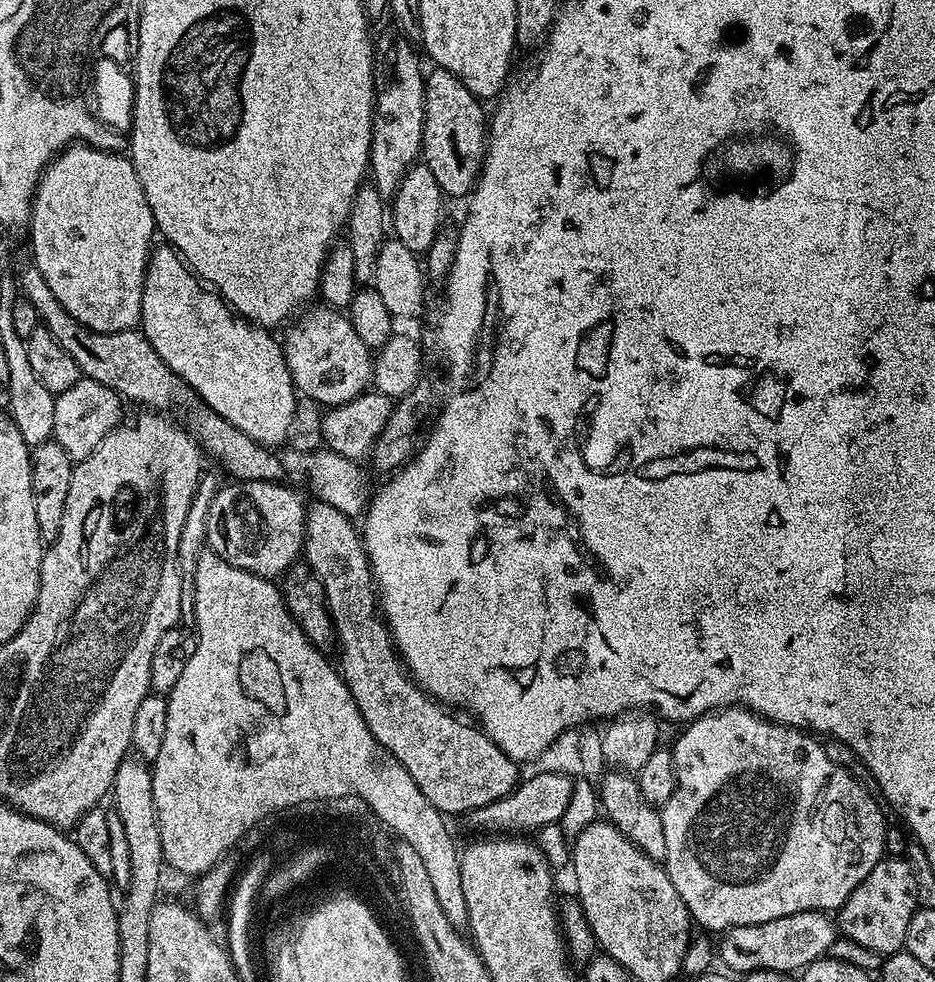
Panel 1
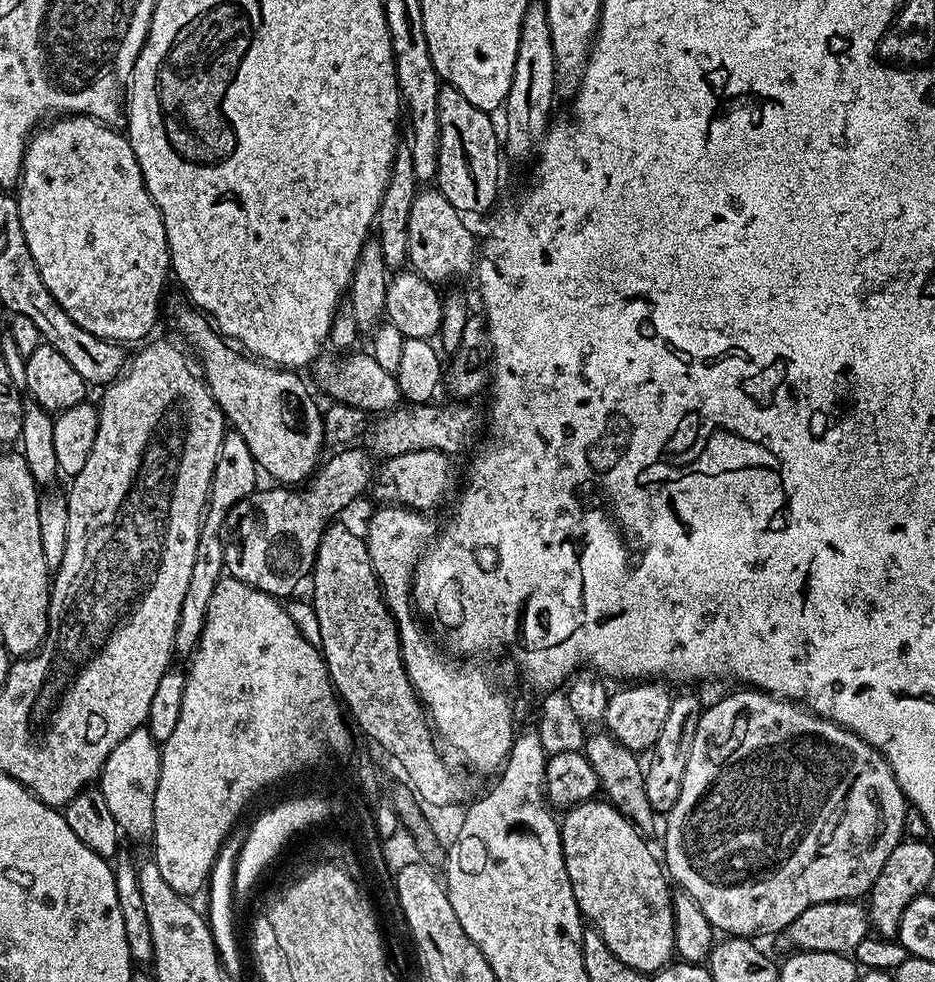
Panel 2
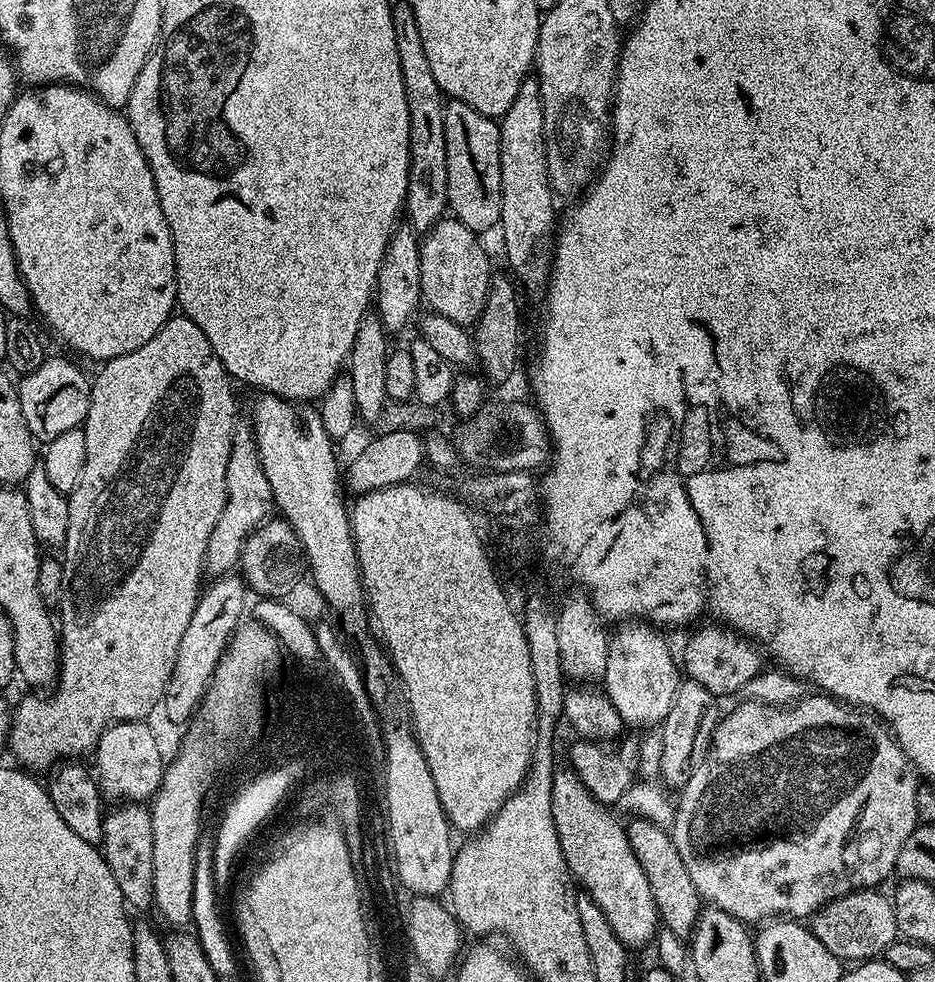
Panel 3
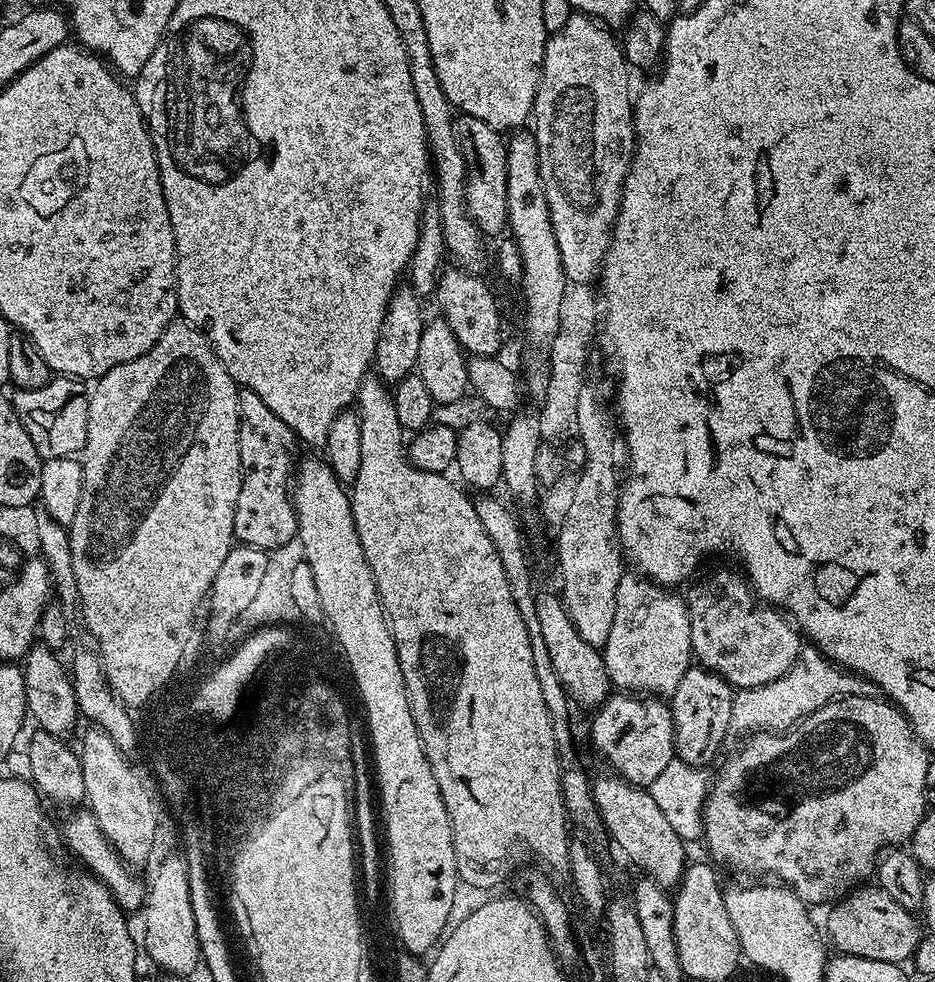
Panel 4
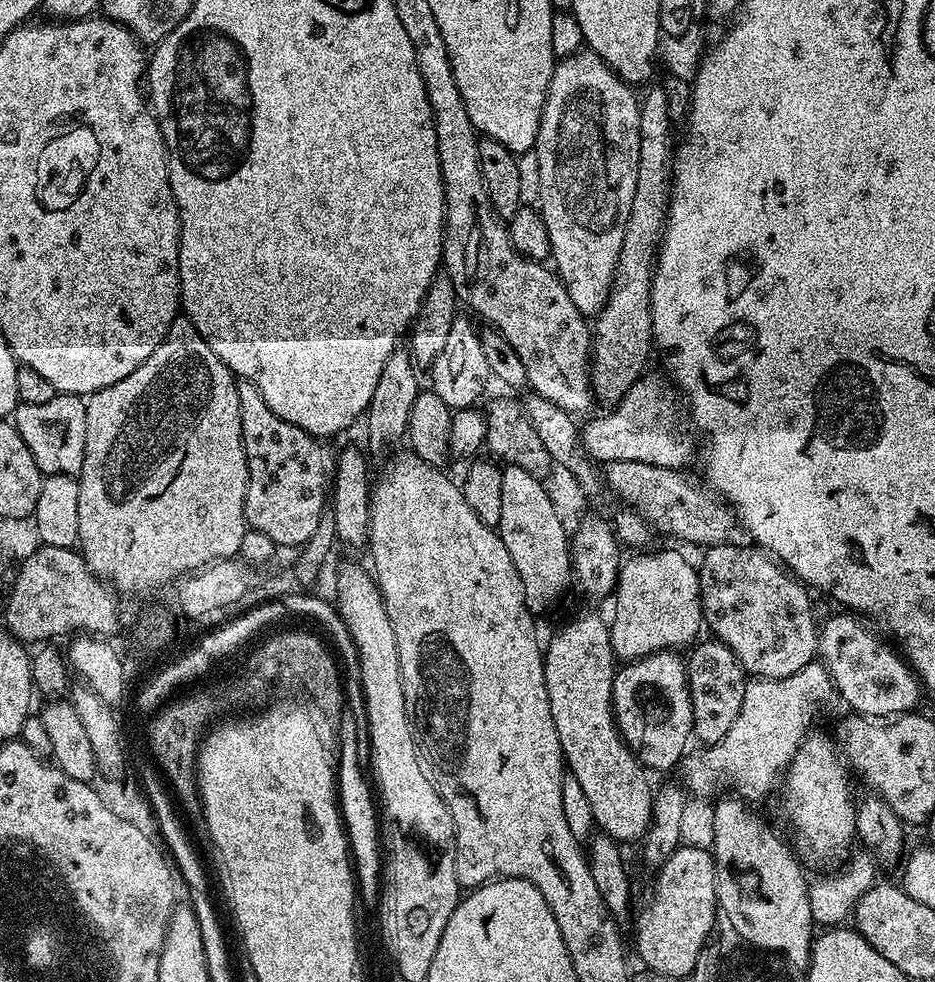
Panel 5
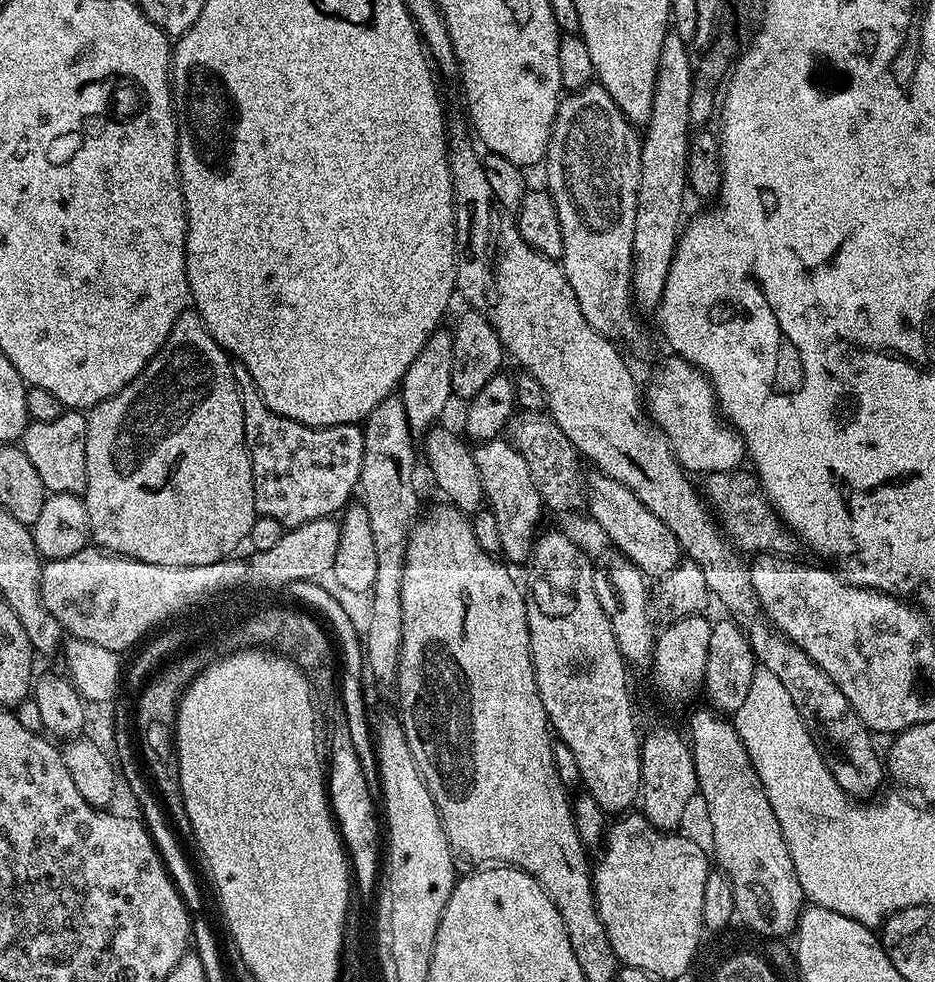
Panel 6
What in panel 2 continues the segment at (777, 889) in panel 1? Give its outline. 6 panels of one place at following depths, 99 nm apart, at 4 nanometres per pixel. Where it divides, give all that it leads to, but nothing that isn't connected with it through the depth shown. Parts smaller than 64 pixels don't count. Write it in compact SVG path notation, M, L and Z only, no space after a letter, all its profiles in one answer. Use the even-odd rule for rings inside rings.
M759 690L740 691L744 692L732 692L729 696L722 697L717 704L712 704L709 708L707 705L700 713L698 730L694 730L690 754L686 758L686 778L682 778L682 794L678 794L678 802L674 802L674 806L666 813L665 820L668 821L664 824L664 852L662 851L662 863L666 869L667 875L670 877L671 883L675 885L679 891L690 894L690 898L694 898L694 902L698 902L698 907L702 909L702 914L706 914L706 918L712 923L713 929L715 929L717 933L724 932L720 934L757 938L756 936L764 936L767 932L776 932L776 934L783 933L784 929L790 926L790 922L794 922L794 918L798 918L798 914L802 914L802 910L810 910L810 906L818 906L822 902L838 902L839 900L851 900L856 902L861 898L867 897L868 893L872 891L878 874L882 874L882 866L886 866L890 850L894 850L894 846L898 846L904 836L904 819L906 818L910 805L908 801L905 800L902 790L890 770L890 766L885 762L884 755L874 746L870 746L862 738L858 738L858 734L854 734L850 730L846 730L842 725L835 724L834 721L818 715L817 712L812 711L811 708L805 708L804 705L799 702L781 700L779 696L770 696L767 692L761 692Z

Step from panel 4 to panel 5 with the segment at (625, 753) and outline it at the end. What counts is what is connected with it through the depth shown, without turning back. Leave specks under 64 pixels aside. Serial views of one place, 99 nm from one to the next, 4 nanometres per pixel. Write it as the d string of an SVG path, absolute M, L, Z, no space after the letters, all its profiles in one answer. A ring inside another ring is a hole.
M672 650L653 652L652 655L642 656L639 660L621 663L612 680L612 713L616 715L616 727L624 738L625 746L636 755L636 759L645 769L653 773L664 772L676 763L679 765L685 759L683 756L688 748L688 740L693 739L688 669L685 661L676 656L679 655Z

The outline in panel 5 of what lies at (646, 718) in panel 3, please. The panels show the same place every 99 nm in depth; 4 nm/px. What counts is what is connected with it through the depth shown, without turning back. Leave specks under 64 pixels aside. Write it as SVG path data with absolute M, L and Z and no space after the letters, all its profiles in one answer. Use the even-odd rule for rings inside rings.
M672 548L665 552L646 551L629 560L627 557L621 563L616 579L616 613L612 620L610 616L608 633L612 639L613 653L624 662L639 660L653 652L687 649L701 635L700 628L702 632L697 565L693 561L691 564L682 553Z

